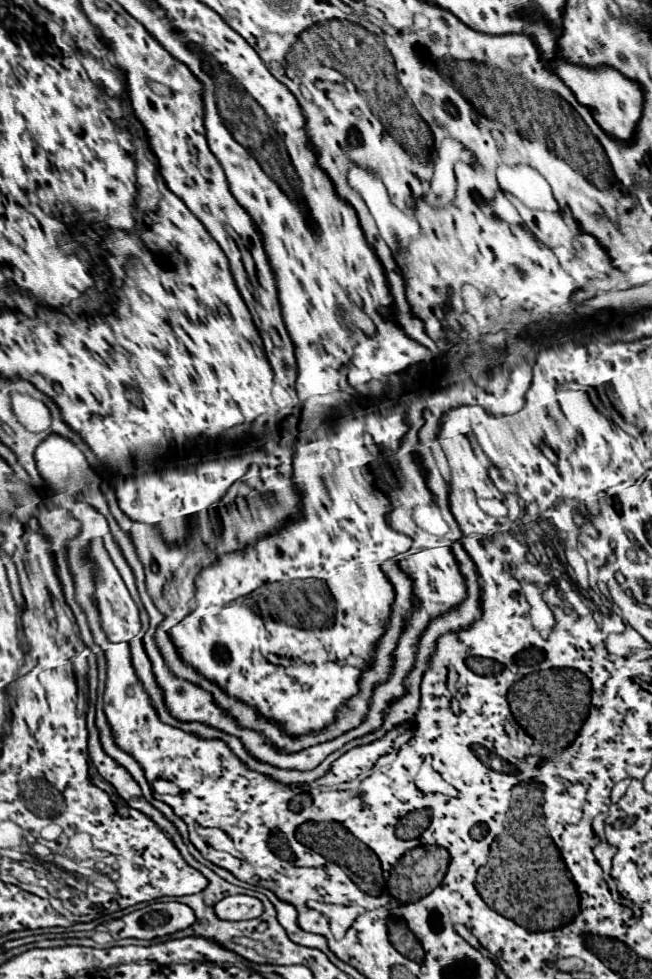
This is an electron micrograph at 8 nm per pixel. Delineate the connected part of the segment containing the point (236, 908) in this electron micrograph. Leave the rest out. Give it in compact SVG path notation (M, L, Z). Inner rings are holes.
M233 895L225 897L215 905L215 913L227 921L243 921L255 919L263 913L263 903L257 897L249 895Z

